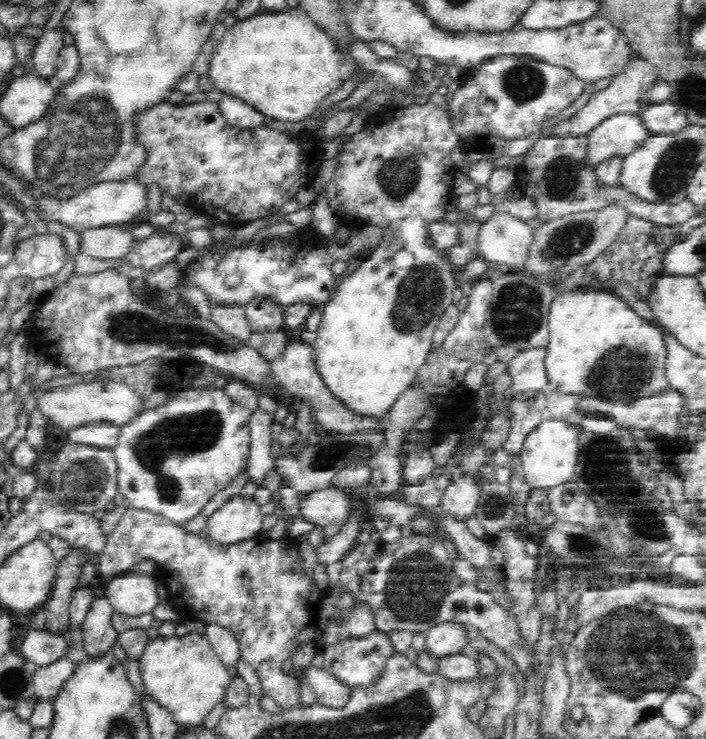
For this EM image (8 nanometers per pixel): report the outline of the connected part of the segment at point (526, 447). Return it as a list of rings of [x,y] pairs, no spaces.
[[[544,419],[539,422],[522,441],[519,453],[524,475],[530,487],[550,489],[566,482],[572,476],[580,450],[578,434],[580,428],[562,419]]]

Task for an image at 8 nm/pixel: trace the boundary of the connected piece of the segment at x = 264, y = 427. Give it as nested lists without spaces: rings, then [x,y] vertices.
[[[256,404],[249,420],[248,472],[258,485],[260,478],[270,470],[271,442],[270,426],[273,420],[270,410]]]

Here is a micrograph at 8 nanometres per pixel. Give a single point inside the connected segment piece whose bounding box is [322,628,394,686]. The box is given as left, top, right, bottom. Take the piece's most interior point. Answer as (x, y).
(356, 661)

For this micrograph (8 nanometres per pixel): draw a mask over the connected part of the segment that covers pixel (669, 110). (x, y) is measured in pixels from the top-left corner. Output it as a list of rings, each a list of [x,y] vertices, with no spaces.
[[[671,99],[653,102],[639,113],[641,125],[651,133],[669,131],[684,126],[688,121]]]

